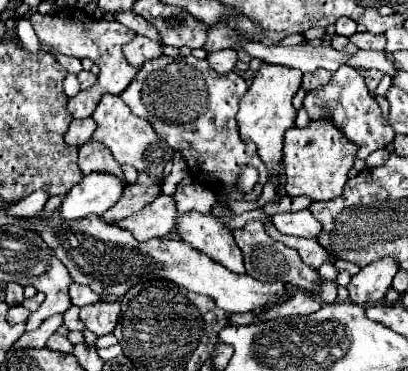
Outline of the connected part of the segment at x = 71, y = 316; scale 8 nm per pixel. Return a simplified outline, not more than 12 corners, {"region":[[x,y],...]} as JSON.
{"region":[[79,307],[67,309],[63,315],[69,331],[85,331],[79,321]]}

